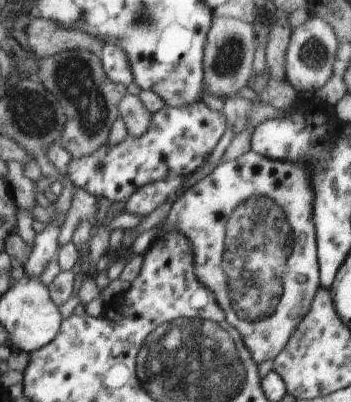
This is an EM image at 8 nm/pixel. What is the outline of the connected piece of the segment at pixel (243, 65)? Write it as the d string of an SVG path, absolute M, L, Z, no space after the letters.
M214 16L204 48L203 85L205 90L217 97L238 97L238 90L247 86L253 74L253 62L258 48L254 24L239 18Z

